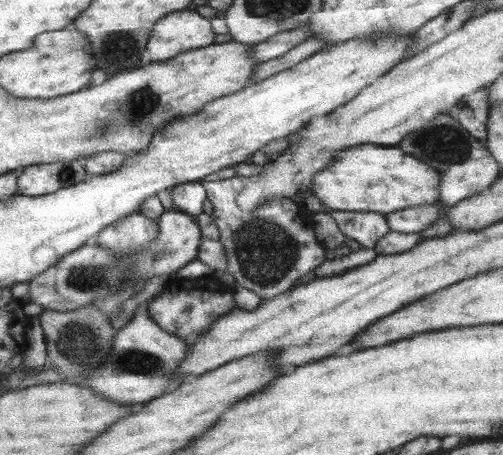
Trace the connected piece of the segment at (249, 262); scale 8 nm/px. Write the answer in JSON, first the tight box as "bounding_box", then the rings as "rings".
{"bounding_box":[203,176,329,300],"rings":[[[245,176],[223,179],[222,181],[203,181],[209,191],[209,200],[214,204],[214,216],[217,218],[219,228],[222,232],[221,241],[225,243],[229,259],[229,272],[236,278],[237,282],[247,289],[259,293],[265,300],[275,299],[279,295],[293,290],[299,283],[301,277],[315,272],[323,263],[329,261],[328,249],[316,235],[315,230],[307,231],[305,216],[309,215],[303,211],[303,205],[287,197],[275,197],[261,204],[253,212],[245,212],[239,204],[240,196],[248,189],[250,178]]]}

